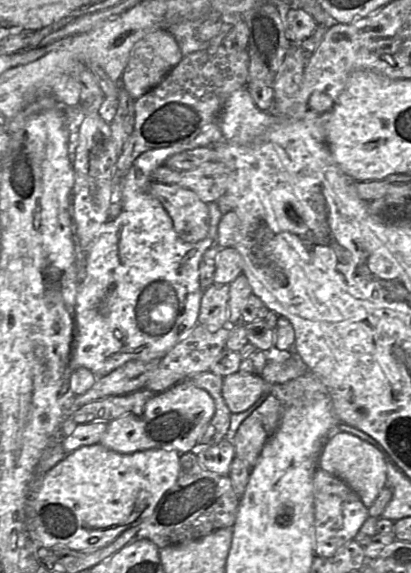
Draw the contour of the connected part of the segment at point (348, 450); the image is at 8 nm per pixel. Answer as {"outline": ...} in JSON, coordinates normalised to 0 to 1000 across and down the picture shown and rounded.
{"outline":[[[815,752],[805,757],[786,780],[776,815],[842,841],[891,887],[905,883],[939,845],[942,817],[927,789],[852,756]]]}

